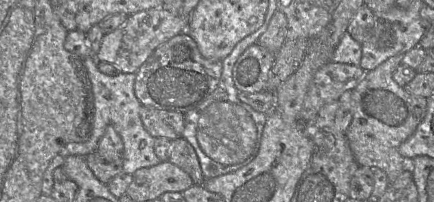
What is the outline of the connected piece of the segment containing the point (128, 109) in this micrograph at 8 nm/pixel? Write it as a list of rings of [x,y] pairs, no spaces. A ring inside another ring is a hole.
[[[87,56],[85,65],[91,80],[91,90],[94,95],[95,117],[91,136],[85,142],[72,142],[63,147],[60,154],[64,157],[68,155],[86,156],[96,151],[100,139],[108,126],[113,126],[121,136],[124,144],[123,150],[123,171],[133,174],[140,168],[151,167],[161,162],[155,152],[155,138],[145,128],[142,118],[142,103],[135,95],[134,85],[135,73],[119,73],[110,76],[102,73],[98,68],[99,61],[94,56]]]

